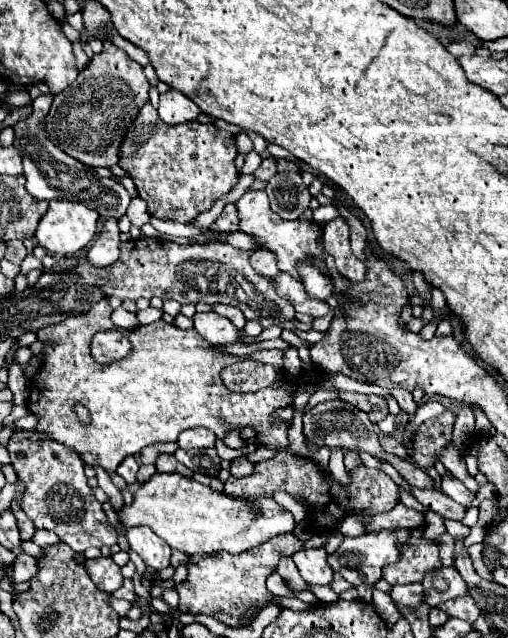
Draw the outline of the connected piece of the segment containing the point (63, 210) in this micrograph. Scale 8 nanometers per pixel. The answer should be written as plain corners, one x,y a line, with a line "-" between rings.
53,200
49,204
47,214
41,218
35,240
39,246
43,246
53,256
73,256
75,252
83,250
97,234
97,222
99,214
91,208
87,208
81,202
67,202
67,200

